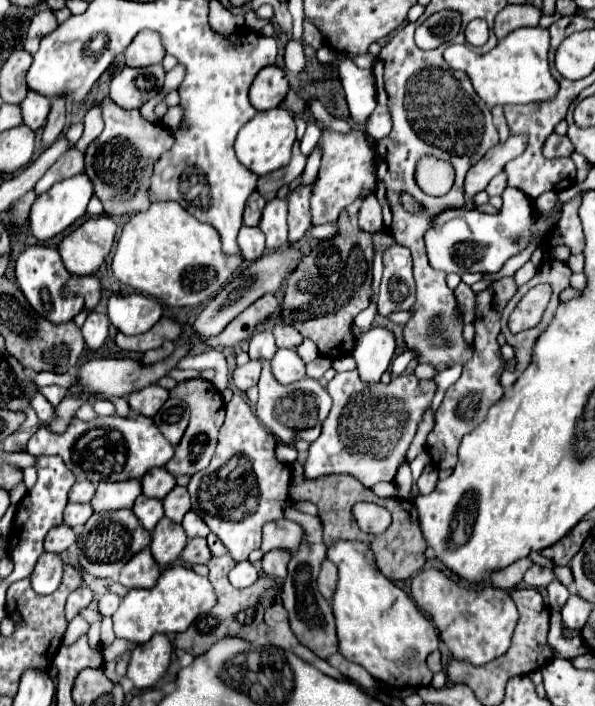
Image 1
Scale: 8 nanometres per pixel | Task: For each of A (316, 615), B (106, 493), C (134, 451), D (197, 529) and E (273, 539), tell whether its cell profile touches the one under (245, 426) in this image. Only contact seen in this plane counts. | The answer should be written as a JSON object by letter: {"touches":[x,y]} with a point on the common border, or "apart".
{"A":{"touches":[283,507]},"B":"apart","C":"apart","D":{"touches":[202,519]},"E":{"touches":[262,529]}}

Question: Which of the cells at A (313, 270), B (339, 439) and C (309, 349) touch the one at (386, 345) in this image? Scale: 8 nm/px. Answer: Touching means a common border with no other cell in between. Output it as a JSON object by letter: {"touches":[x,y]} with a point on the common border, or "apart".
{"A":{"touches":[355,345]},"B":{"touches":[363,380]},"C":"apart"}

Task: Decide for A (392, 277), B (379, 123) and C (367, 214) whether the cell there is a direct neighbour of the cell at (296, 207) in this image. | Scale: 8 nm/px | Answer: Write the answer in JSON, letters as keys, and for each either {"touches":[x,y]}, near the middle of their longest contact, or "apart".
{"A":"apart","B":"apart","C":"apart"}

